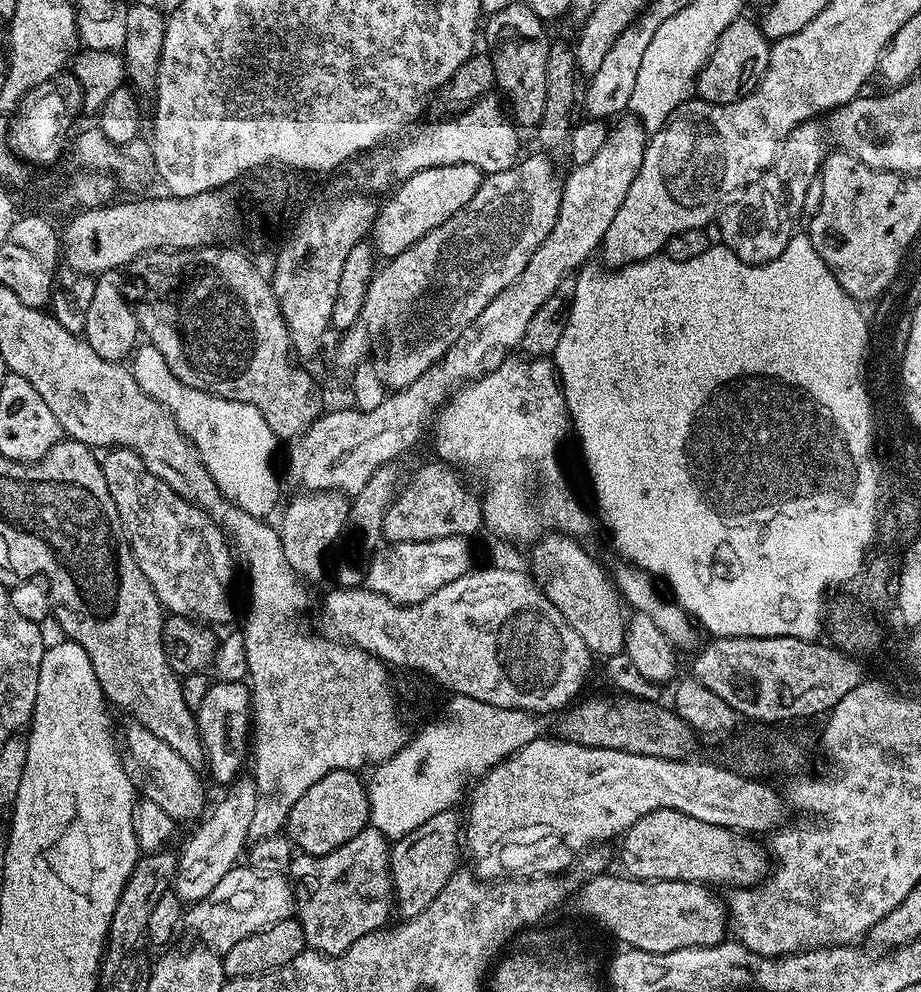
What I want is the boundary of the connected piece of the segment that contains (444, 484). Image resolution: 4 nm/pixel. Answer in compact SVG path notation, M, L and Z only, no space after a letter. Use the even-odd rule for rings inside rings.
M442 462L421 468L416 486L406 492L401 491L383 518L382 538L387 543L436 541L438 538L463 536L471 537L479 527L483 527L483 501L478 492L470 490L460 478L461 473Z

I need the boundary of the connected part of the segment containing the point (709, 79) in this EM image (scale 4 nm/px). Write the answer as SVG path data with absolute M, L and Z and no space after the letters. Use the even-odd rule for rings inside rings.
M741 18L730 22L718 38L704 69L696 76L695 95L711 104L729 104L741 96L750 95L760 85L760 79L768 68L770 41L755 19Z

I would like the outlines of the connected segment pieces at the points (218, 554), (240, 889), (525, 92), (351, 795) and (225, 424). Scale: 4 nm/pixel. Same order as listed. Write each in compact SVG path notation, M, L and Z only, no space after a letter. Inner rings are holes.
M114 448L105 451L102 463L106 486L110 486L110 498L114 498L114 506L118 510L118 518L134 554L134 562L138 562L142 574L146 574L148 584L160 600L165 613L187 616L193 622L203 622L208 626L230 623L232 604L228 601L228 591L232 588L232 575L238 572L238 568L224 529L197 504L182 498L162 478L146 470L142 458L130 449Z
M237 866L230 870L230 874L226 874L226 878L222 878L222 882L218 882L218 886L214 886L214 890L210 890L205 900L195 901L185 911L182 924L200 939L197 941L203 947L211 948L217 954L223 954L230 950L230 946L234 946L234 942L242 942L242 938L250 934L266 930L283 920L293 919L295 910L296 897L292 894L292 886L287 875L266 874L247 866Z
M509 2L502 10L491 13L482 24L482 40L488 43L487 51L492 57L495 70L495 87L501 88L508 95L508 104L512 107L511 115L517 125L535 126L542 118L542 106L546 106L546 62L550 40L544 37L545 21L539 20L523 2Z
M334 770L326 774L326 778L318 778L318 782L314 782L314 786L310 786L298 802L294 802L288 815L286 832L303 855L330 854L330 850L338 850L338 846L350 842L350 838L369 827L368 789L365 781L356 776L359 775L355 771Z
M141 343L135 349L131 360L130 371L132 377L138 382L138 386L142 386L142 390L146 394L150 394L150 398L154 398L171 412L173 418L176 419L177 426L192 441L192 447L196 449L201 462L214 478L218 490L222 490L224 497L242 510L246 510L246 514L268 518L280 500L280 480L276 477L275 470L272 469L272 455L276 452L278 441L270 430L266 418L262 418L262 414L246 402L218 398L214 394L194 390L190 386L178 382L178 378L174 378L174 374L166 366L166 358L162 358L162 354L158 354L158 350L153 344Z

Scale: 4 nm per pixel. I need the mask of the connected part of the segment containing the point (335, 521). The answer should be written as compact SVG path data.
M339 492L297 493L286 508L278 535L283 546L285 565L303 579L312 578L324 570L324 554L343 537L348 524L349 499Z

